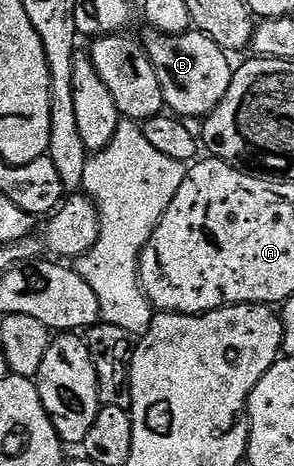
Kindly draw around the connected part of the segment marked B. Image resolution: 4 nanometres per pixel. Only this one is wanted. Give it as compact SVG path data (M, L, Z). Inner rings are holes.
M148 29L146 33L141 41L149 60L155 65L164 107L184 120L206 118L217 104L221 104L232 82L234 67L228 60L228 53L209 40L209 36L198 32L163 34L160 30Z

